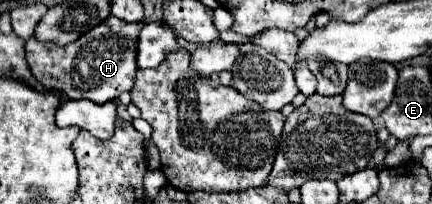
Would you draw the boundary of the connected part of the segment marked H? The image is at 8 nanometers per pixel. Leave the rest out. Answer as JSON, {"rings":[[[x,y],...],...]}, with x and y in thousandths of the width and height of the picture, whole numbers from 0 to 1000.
{"rings":[[[250,88],[236,127],[185,176],[185,196],[134,225],[120,206],[93,206],[83,186],[60,196],[60,294],[74,373],[102,412],[111,441],[153,461],[162,490],[208,490],[222,510],[255,500],[282,451],[301,451],[315,373],[315,176],[329,118],[278,108],[273,88]]]}

